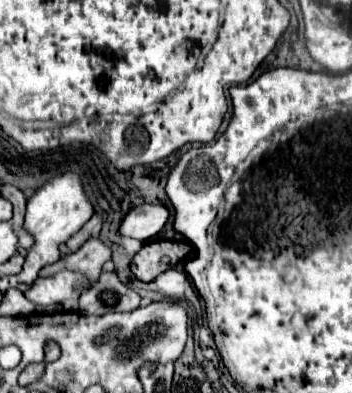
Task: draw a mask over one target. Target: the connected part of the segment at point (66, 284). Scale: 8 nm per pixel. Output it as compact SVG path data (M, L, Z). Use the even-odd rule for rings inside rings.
M61 270L49 278L37 278L33 288L25 294L27 300L39 306L61 304L67 312L79 310L79 296L83 290L89 290L95 282L87 276L71 270Z

